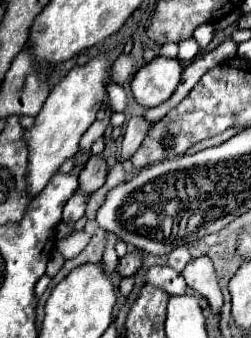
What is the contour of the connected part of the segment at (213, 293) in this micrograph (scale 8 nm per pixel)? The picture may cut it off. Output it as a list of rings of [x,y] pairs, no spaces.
[[[199,256],[193,258],[185,270],[183,270],[185,282],[189,288],[197,290],[201,296],[205,296],[211,304],[211,308],[219,314],[221,306],[223,306],[223,296],[217,284],[217,276],[215,276],[215,266],[211,262],[209,256]]]

